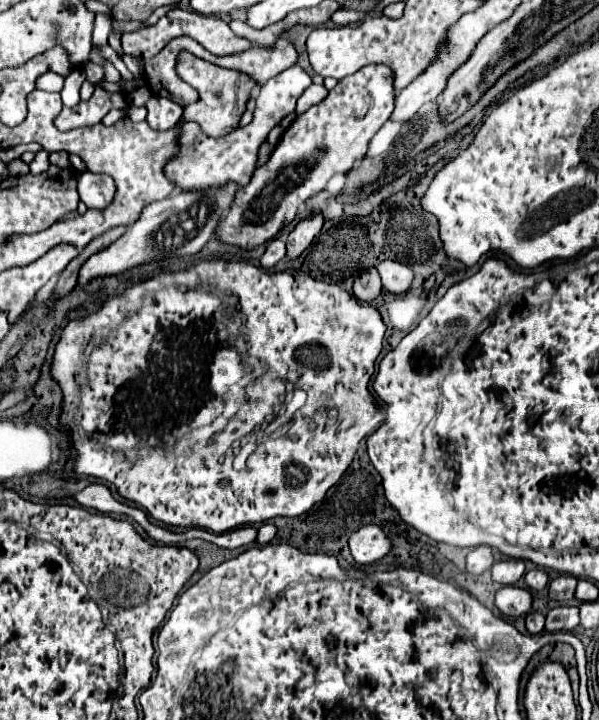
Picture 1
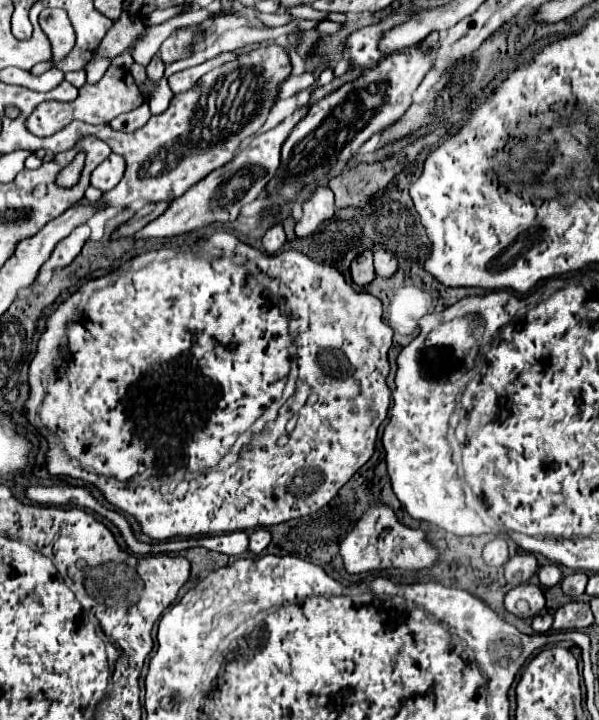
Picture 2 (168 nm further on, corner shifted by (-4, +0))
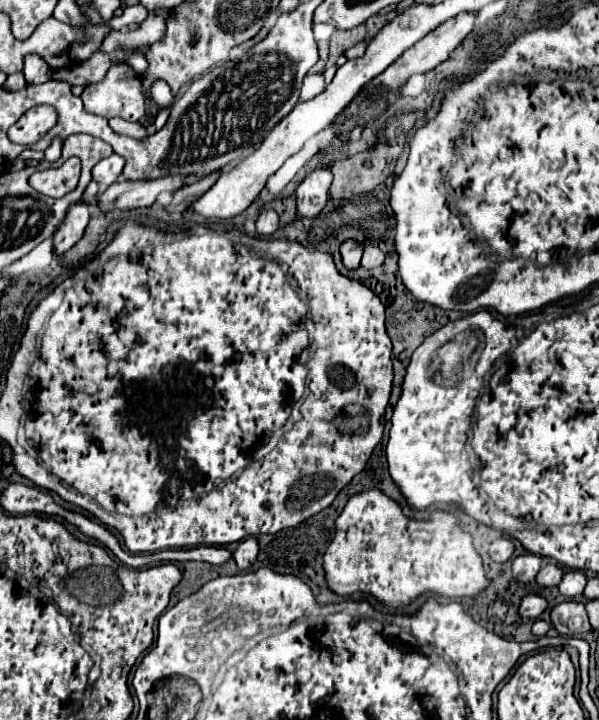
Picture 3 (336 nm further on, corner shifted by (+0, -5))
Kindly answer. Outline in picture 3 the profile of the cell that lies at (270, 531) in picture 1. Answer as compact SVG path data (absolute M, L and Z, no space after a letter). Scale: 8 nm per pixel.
M249 537L249 539L241 541L241 545L233 553L239 569L243 569L243 571L247 571L255 563L257 555L259 555L259 541L255 537Z

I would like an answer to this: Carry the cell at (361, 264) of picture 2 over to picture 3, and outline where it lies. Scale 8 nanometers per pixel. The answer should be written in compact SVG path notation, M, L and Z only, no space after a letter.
M345 241L341 245L341 257L343 257L343 265L349 271L359 269L359 263L361 263L361 257L363 257L363 245L357 243L357 241Z

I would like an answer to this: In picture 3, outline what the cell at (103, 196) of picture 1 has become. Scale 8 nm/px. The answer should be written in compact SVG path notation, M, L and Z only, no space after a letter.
M111 155L107 159L103 159L101 163L97 163L93 167L93 181L97 181L99 185L113 185L117 183L119 175L123 173L123 165L125 165L125 159L121 159L119 155Z

